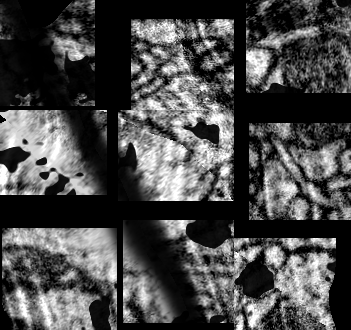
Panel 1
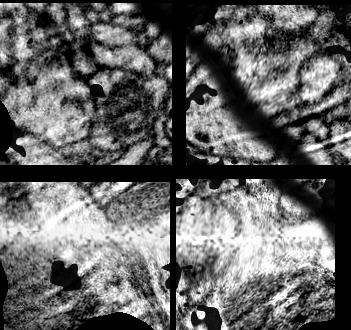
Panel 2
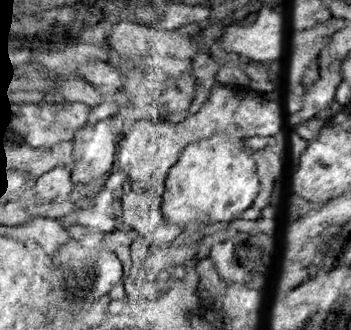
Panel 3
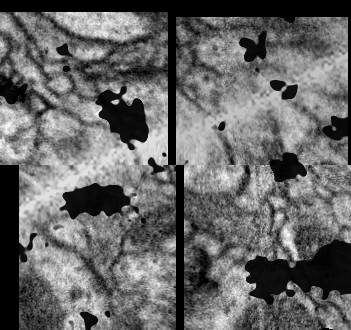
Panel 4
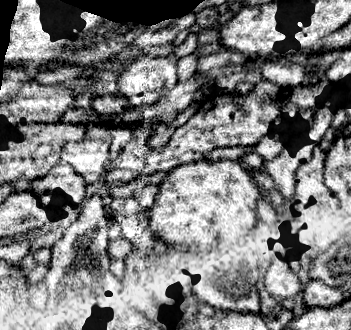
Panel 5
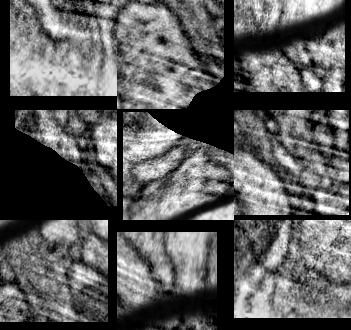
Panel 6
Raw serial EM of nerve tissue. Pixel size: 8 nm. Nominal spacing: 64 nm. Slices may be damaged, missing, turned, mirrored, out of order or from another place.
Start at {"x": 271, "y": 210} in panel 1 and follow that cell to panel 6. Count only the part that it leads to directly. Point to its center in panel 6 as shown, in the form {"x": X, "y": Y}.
{"x": 189, "y": 251}

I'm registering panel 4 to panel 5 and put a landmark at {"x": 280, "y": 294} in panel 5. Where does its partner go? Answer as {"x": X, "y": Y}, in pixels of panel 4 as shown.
{"x": 102, "y": 237}

